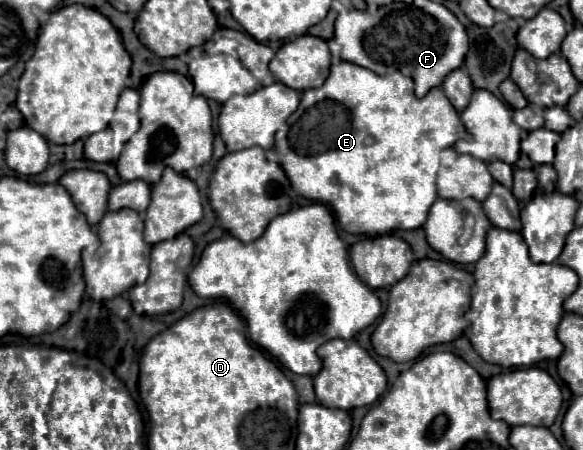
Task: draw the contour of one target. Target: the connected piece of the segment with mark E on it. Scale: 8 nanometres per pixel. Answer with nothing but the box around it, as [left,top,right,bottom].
[275,61,467,235]

